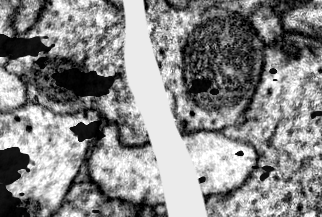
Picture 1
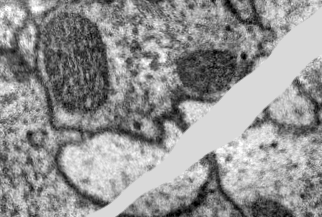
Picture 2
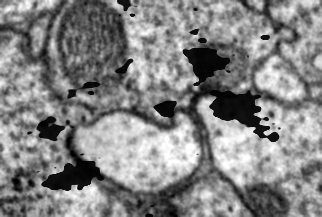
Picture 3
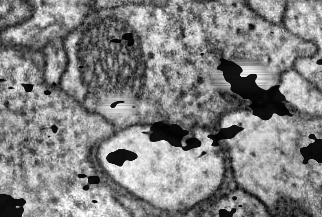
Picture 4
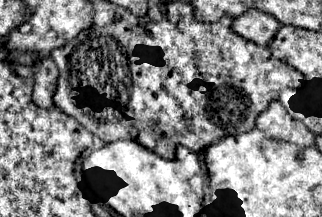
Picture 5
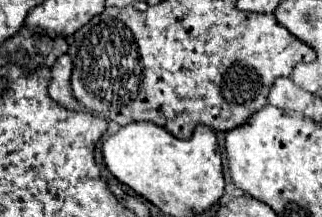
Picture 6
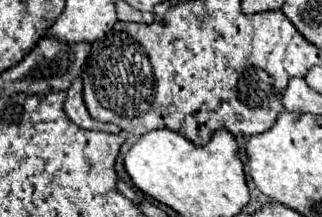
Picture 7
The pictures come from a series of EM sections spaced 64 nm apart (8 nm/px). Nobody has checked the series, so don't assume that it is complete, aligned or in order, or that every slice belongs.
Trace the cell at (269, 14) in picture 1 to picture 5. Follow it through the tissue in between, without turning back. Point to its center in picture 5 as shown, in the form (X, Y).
(47, 72)

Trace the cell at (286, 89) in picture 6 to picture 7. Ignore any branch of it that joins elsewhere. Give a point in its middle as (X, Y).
(300, 99)

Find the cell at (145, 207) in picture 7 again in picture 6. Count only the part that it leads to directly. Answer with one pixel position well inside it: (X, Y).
(140, 209)

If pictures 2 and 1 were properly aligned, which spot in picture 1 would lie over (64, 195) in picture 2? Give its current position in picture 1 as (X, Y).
(252, 183)

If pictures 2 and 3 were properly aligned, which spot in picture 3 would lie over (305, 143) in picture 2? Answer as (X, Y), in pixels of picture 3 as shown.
(293, 118)

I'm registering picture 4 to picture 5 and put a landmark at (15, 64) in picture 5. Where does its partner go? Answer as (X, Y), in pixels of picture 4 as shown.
(26, 55)

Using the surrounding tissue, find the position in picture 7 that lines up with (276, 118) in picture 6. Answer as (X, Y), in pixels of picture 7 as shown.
(292, 117)

